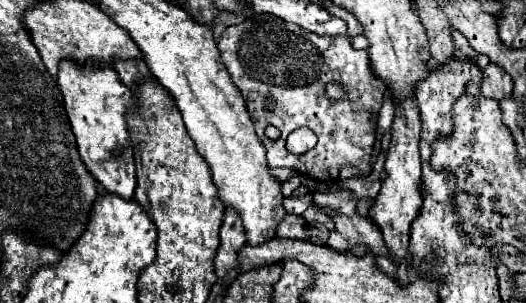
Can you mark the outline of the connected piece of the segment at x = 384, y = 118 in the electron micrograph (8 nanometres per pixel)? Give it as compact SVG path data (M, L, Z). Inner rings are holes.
M385 100L385 104L381 106L381 112L379 112L379 138L381 134L391 128L391 122L393 122L393 114L395 114L395 108L393 108L393 100Z

